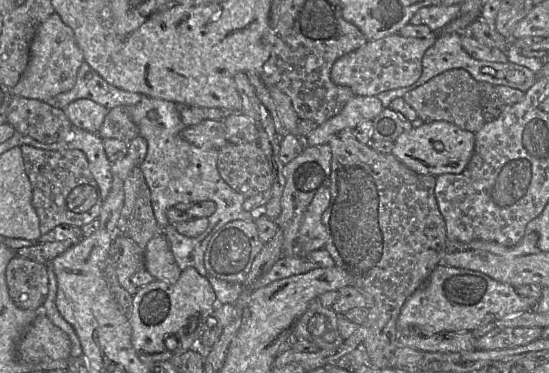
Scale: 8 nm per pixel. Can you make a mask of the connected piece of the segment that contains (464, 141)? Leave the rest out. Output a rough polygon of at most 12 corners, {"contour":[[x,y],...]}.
{"contour":[[434,121],[400,134],[391,153],[418,174],[461,173],[475,133]]}

